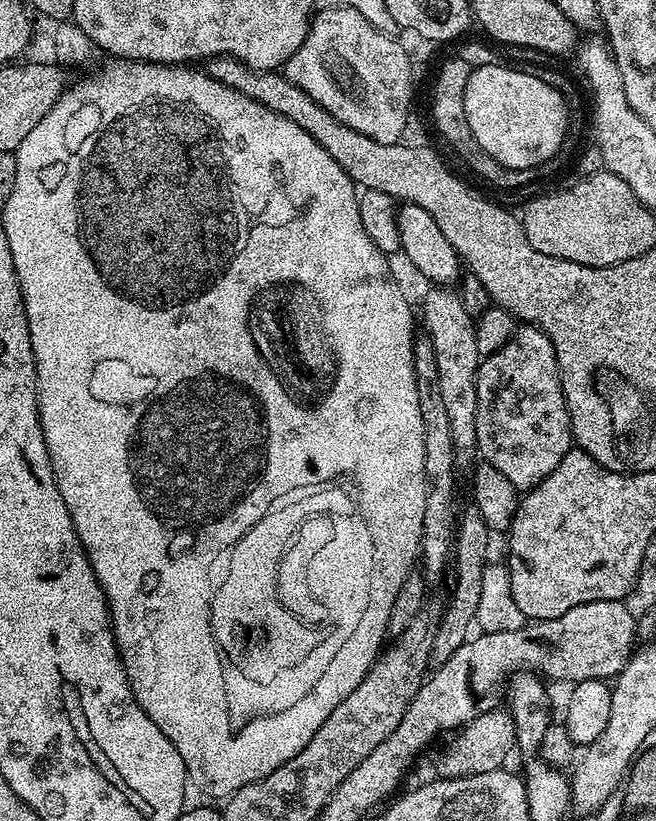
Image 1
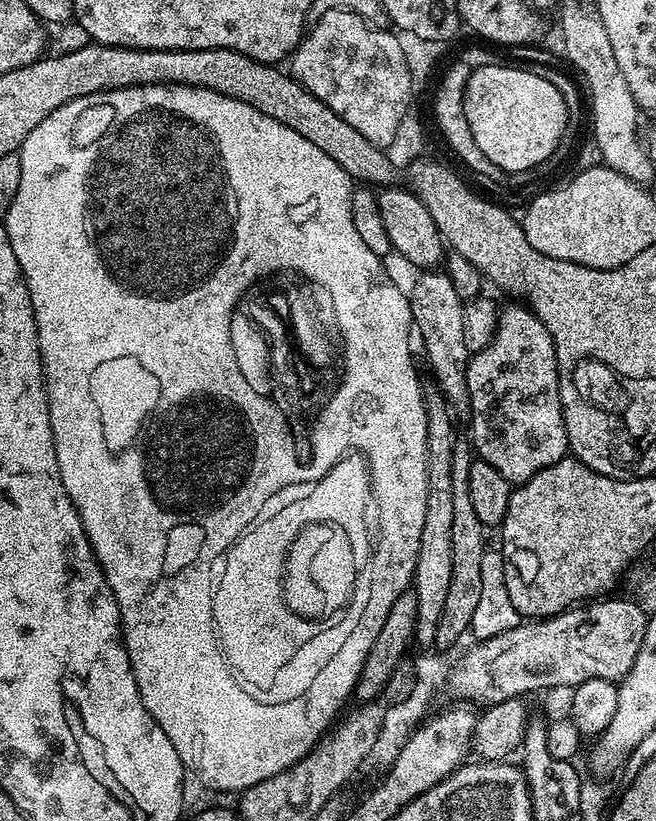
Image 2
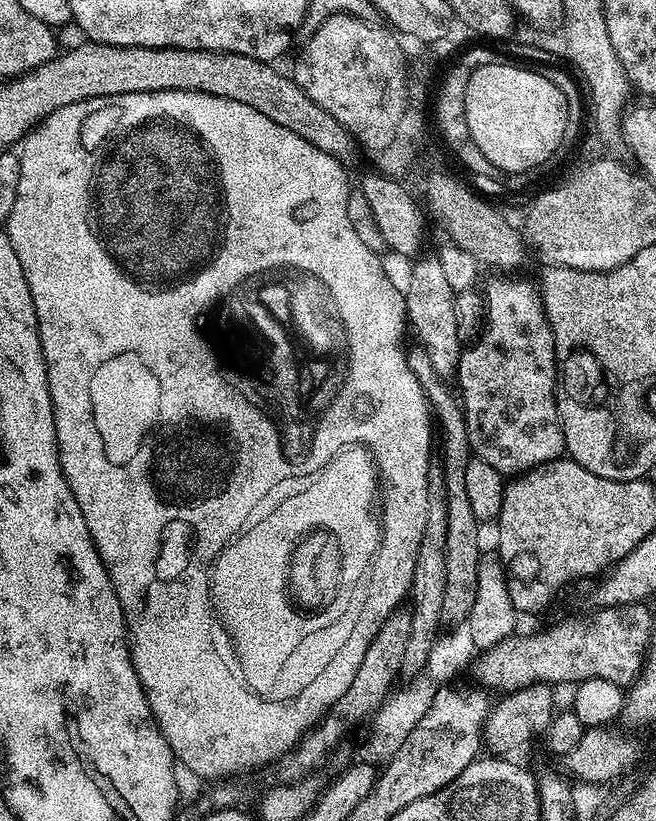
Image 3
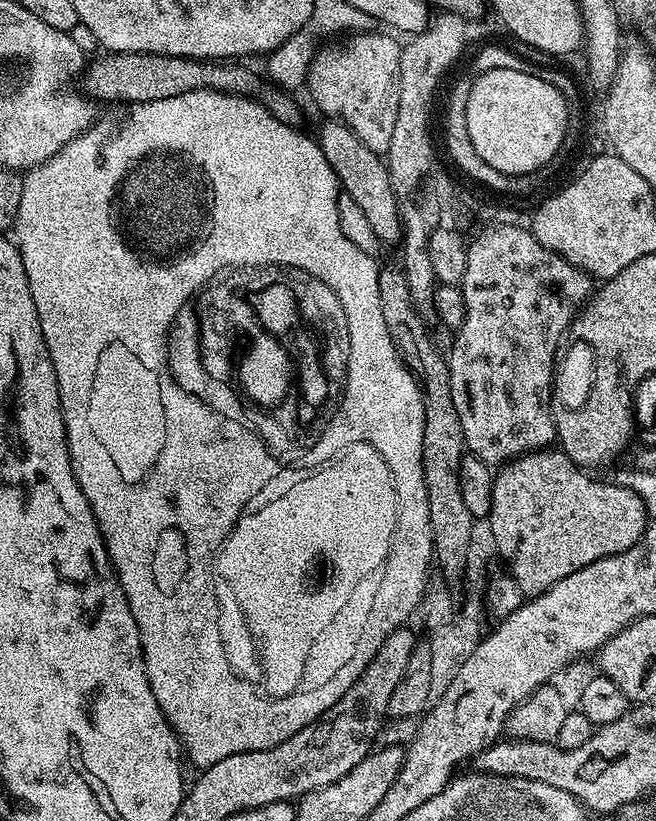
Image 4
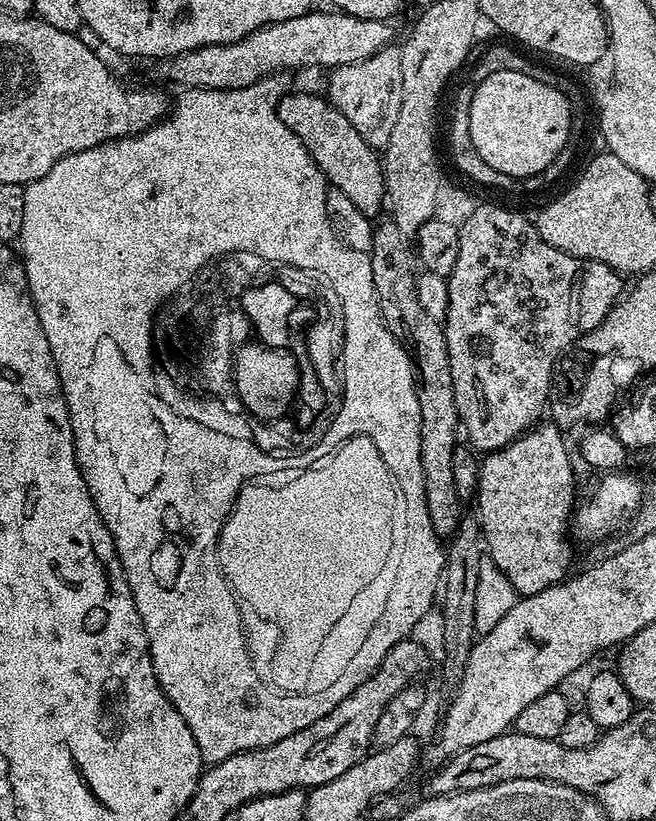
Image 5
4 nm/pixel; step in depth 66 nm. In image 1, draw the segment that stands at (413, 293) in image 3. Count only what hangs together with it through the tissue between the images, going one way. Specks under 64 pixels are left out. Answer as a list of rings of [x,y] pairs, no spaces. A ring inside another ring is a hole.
[[[432,286],[424,296],[424,326],[428,330],[426,338],[434,346],[438,358],[438,386],[442,393],[442,402],[446,406],[446,415],[450,417],[450,430],[454,437],[454,462],[457,469],[471,469],[477,463],[478,453],[478,386],[476,375],[480,369],[481,357],[476,341],[476,322],[466,309],[459,295],[448,286]]]

